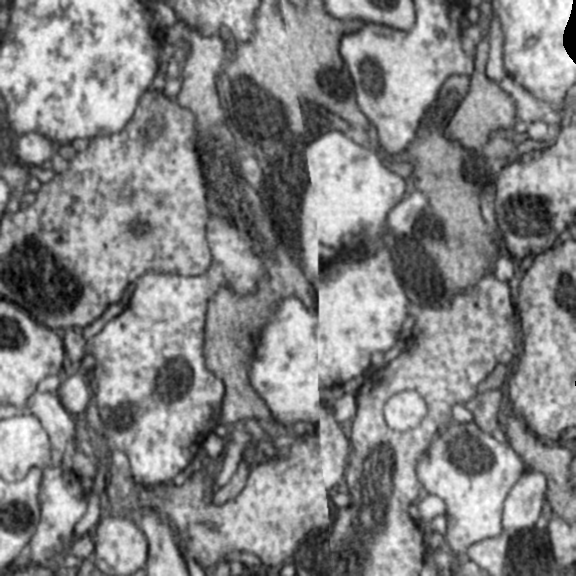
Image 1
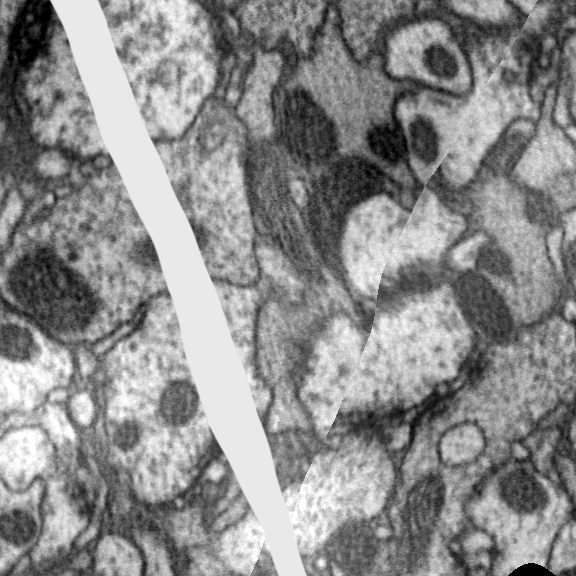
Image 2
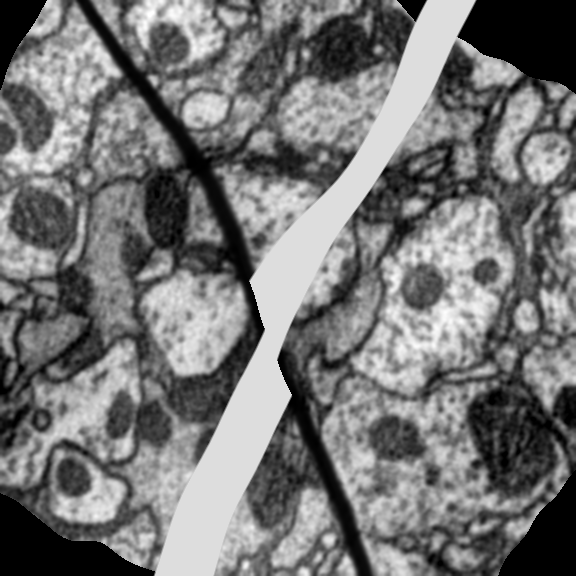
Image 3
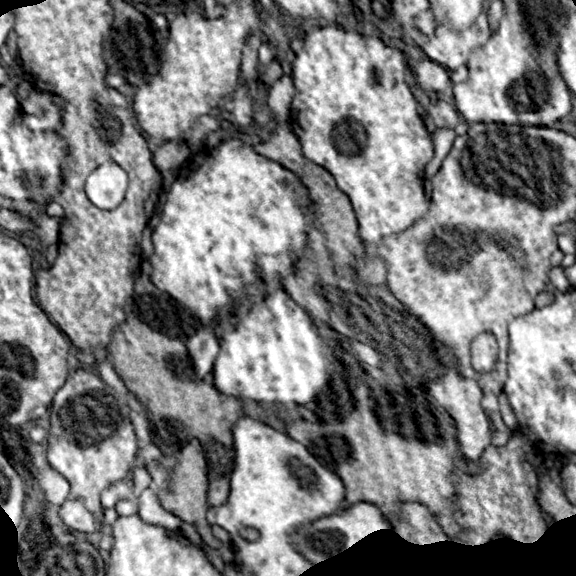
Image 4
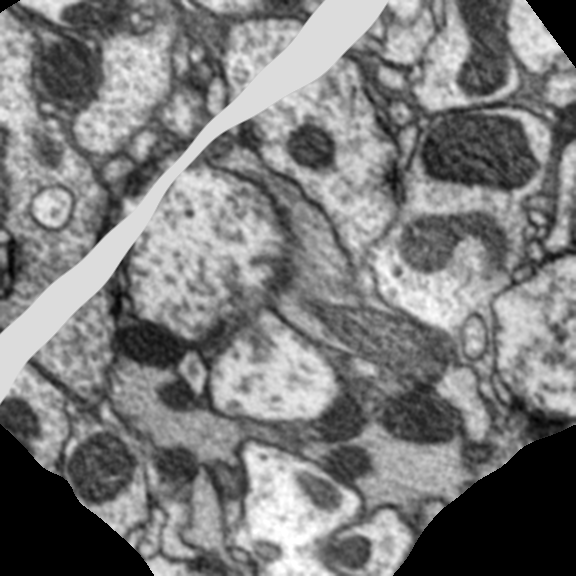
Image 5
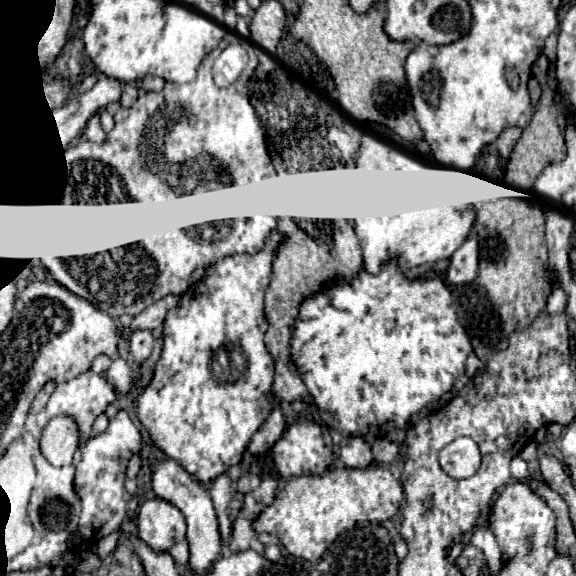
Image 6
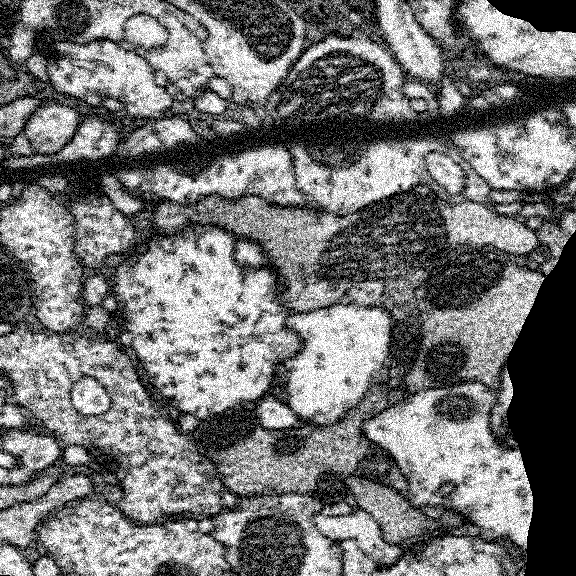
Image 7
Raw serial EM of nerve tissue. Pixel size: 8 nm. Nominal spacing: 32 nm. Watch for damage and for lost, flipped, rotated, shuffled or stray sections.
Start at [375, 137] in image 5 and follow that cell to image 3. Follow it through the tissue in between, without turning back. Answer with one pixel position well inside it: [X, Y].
[443, 274]

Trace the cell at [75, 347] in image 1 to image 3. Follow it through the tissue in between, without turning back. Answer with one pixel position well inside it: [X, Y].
[507, 355]

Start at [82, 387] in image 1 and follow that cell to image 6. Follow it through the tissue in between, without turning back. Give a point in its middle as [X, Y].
[119, 375]

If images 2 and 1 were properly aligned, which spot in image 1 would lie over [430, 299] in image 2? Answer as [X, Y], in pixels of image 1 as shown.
[366, 266]

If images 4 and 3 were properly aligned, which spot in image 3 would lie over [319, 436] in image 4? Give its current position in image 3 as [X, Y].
[157, 411]

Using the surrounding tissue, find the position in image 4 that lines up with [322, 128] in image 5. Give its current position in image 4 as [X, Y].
[362, 119]

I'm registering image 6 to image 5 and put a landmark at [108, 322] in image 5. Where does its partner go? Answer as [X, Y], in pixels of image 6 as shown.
[495, 368]

